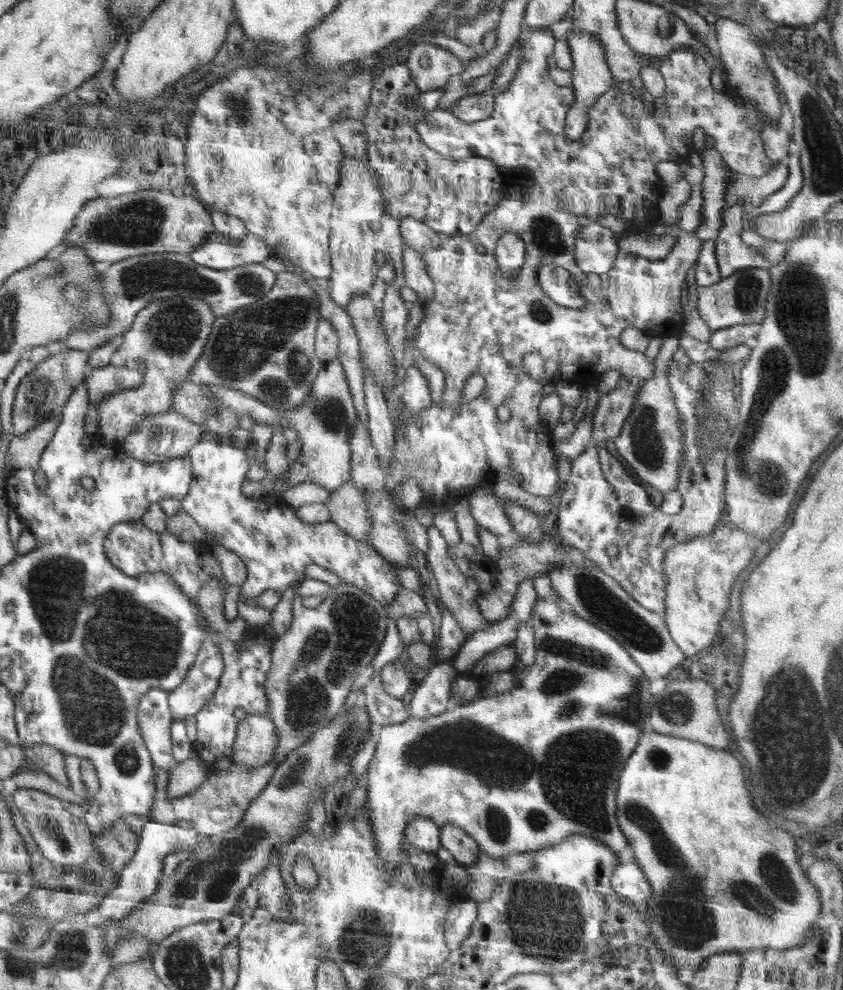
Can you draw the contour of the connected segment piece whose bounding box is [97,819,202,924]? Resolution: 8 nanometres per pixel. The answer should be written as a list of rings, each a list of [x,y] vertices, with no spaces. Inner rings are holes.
[[[150,819],[142,827],[141,841],[138,842],[132,860],[120,871],[120,878],[116,888],[109,891],[102,903],[97,907],[101,912],[102,922],[122,922],[126,920],[136,907],[156,890],[163,871],[163,861],[167,854],[178,850],[197,850],[202,838],[195,829],[184,829],[174,824],[162,824]],[[197,844],[197,845],[196,845]]]

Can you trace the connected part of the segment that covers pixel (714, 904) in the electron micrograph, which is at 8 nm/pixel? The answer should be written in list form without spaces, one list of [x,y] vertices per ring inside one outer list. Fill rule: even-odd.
[[[643,730],[642,739],[639,740],[638,746],[620,773],[616,791],[617,813],[615,815],[623,835],[634,850],[633,862],[641,866],[641,871],[651,886],[648,907],[646,907],[646,912],[643,912],[644,924],[646,924],[644,946],[652,944],[660,949],[677,971],[679,969],[699,971],[706,958],[716,953],[742,952],[750,949],[786,950],[800,947],[804,945],[810,933],[810,927],[816,923],[820,915],[819,892],[802,870],[800,855],[795,851],[796,841],[793,834],[785,828],[780,828],[768,816],[760,814],[750,802],[748,794],[742,764],[728,750],[714,749],[711,746],[674,735],[649,733],[648,730]]]

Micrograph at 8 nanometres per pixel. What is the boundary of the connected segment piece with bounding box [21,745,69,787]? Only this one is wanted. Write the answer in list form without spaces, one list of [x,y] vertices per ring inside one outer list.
[[[48,745],[21,747],[36,768],[45,771],[45,773],[49,774],[54,780],[69,787],[62,751],[56,750]]]

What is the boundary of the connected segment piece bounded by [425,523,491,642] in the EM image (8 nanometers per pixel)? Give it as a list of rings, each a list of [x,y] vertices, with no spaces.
[[[434,523],[428,525],[426,529],[429,540],[428,550],[425,554],[426,561],[430,563],[430,566],[434,570],[434,576],[441,592],[443,605],[445,609],[450,609],[454,613],[458,624],[465,634],[466,642],[474,633],[477,633],[477,630],[485,629],[491,623],[491,621],[482,616],[479,609],[479,586],[474,581],[467,579],[463,574],[460,574],[458,568],[454,568],[452,557],[448,554],[446,541],[442,538],[438,528],[434,526]]]

